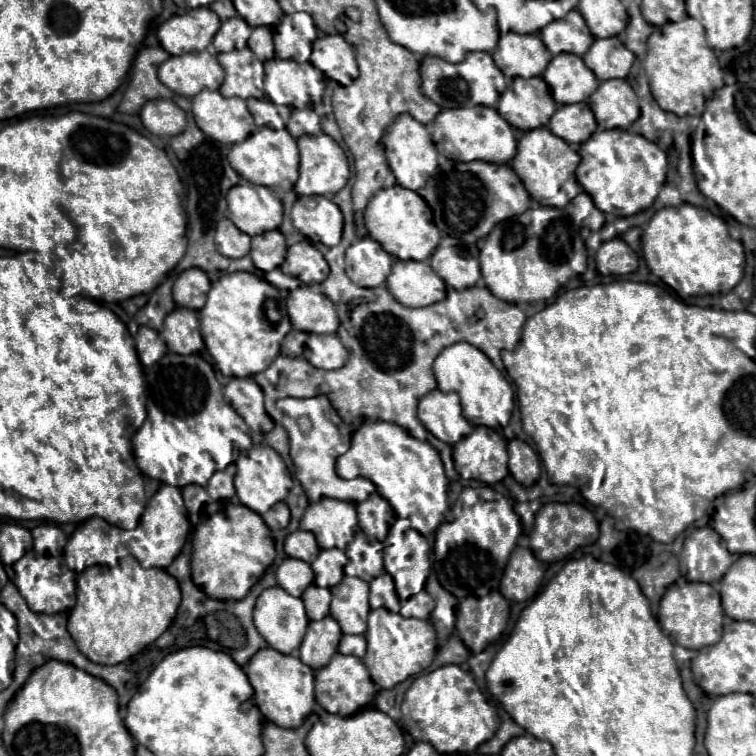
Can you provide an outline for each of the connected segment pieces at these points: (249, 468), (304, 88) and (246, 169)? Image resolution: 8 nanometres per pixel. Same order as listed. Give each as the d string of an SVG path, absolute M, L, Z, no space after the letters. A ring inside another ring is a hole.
M254 445L250 451L240 453L240 457L236 459L236 467L238 467L236 477L234 477L236 495L242 505L246 505L248 509L252 509L260 515L266 513L274 503L284 501L284 497L292 489L292 477L290 477L290 471L286 469L282 457L266 445Z
M274 57L264 63L264 94L276 105L304 109L310 105L306 73L294 59Z
M262 127L256 133L252 133L248 139L232 145L228 153L228 161L232 169L240 173L240 177L244 177L252 185L264 185L276 191L292 191L298 179L298 159L300 157L298 157L296 139L286 129L274 131L268 127Z

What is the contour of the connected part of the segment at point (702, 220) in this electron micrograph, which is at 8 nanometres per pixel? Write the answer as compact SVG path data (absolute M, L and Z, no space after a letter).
M682 203L680 207L664 207L654 213L642 233L642 255L646 259L648 269L670 289L674 289L682 299L700 297L708 293L730 293L744 273L744 249L728 235L726 223L710 211L688 203Z

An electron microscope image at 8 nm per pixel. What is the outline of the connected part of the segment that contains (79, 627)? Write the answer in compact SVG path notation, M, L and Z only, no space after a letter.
M138 563L132 573L92 565L78 575L76 587L78 601L70 611L68 631L78 649L100 665L118 665L138 655L170 627L180 605L178 581L164 569L142 569Z

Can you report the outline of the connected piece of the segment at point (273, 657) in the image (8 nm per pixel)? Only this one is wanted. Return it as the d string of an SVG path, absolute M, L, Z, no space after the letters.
M264 647L248 665L244 665L250 685L254 687L252 703L262 711L262 715L286 729L296 729L312 713L314 707L314 671L306 667L298 657L284 655L276 649Z

